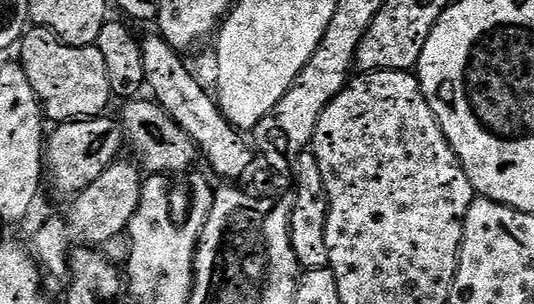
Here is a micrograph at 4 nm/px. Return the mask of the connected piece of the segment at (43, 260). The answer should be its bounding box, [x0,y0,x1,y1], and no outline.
[30,163,142,280]

